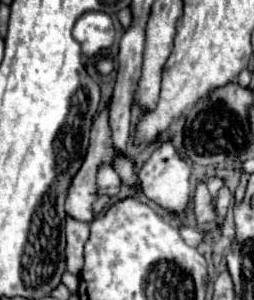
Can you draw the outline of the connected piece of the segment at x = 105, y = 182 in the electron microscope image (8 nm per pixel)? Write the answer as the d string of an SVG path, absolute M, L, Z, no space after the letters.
M112 165L100 167L98 171L98 187L100 187L100 195L108 195L108 197L116 197L120 193L121 179L112 169Z

